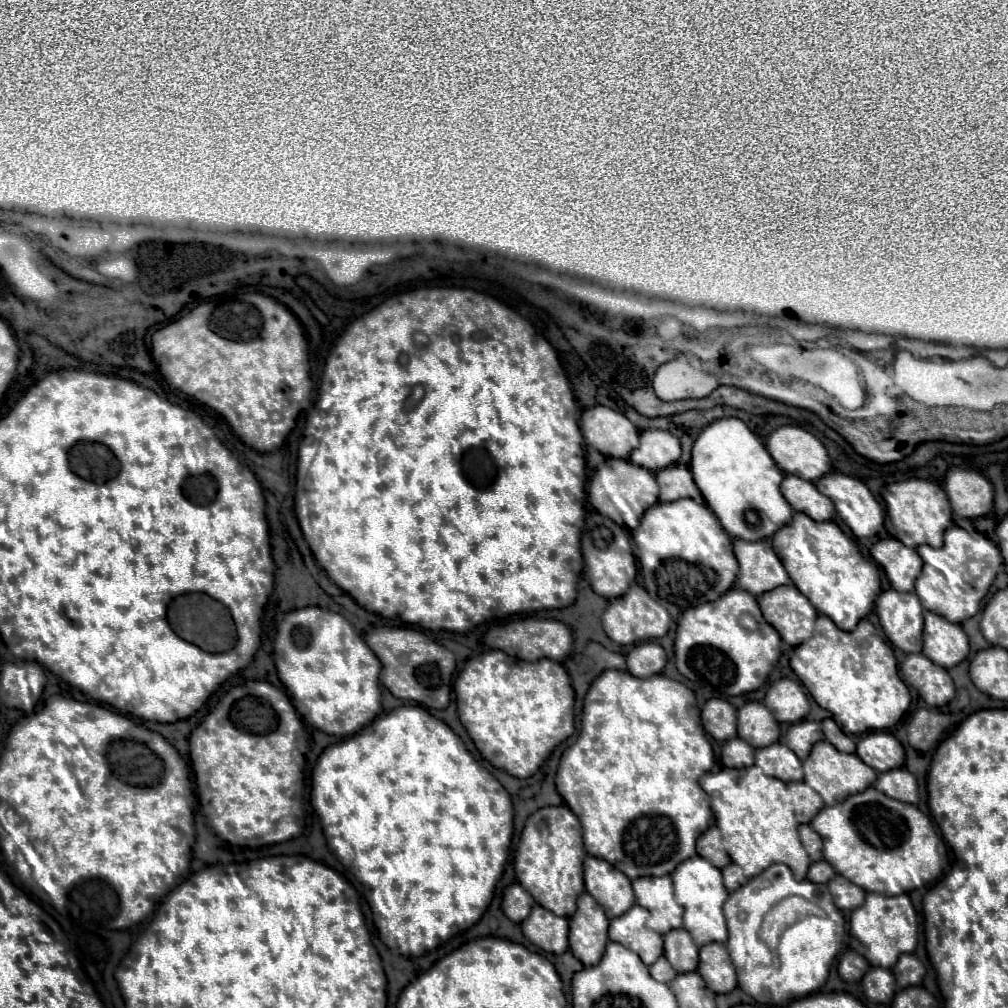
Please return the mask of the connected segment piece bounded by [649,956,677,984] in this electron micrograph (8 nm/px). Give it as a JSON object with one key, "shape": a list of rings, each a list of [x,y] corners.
{"shape":[[[661,956],[649,970],[651,970],[651,976],[653,976],[657,982],[665,982],[665,984],[669,984],[669,982],[677,976],[677,972],[669,966],[669,962],[667,962],[665,956]]]}

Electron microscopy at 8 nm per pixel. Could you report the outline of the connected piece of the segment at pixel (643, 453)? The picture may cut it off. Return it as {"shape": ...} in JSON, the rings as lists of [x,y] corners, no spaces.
{"shape":[[[645,430],[641,432],[641,444],[631,452],[631,462],[649,470],[657,472],[671,464],[675,464],[681,456],[679,440],[665,430]]]}

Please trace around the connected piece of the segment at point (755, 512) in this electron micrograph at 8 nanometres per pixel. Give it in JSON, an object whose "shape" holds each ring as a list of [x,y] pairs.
{"shape":[[[739,418],[715,420],[697,436],[689,470],[707,506],[733,538],[757,542],[773,536],[793,518],[793,510],[779,490],[785,478],[783,472],[777,468],[763,442]]]}

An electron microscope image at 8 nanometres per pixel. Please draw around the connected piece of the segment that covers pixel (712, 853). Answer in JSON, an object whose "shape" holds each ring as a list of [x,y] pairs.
{"shape":[[[711,826],[697,842],[697,854],[703,858],[709,858],[709,862],[713,862],[713,866],[723,868],[731,862],[729,854],[723,850],[723,840],[719,834],[717,826]]]}

